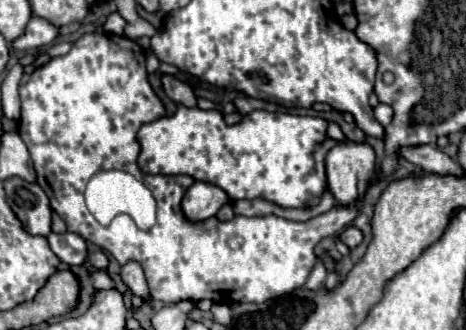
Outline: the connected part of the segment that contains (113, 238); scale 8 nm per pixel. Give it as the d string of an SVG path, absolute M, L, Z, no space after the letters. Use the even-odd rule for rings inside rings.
M88 32L82 34L70 48L68 54L52 58L48 64L34 70L30 80L20 86L22 98L22 118L20 118L20 136L26 142L36 170L36 182L44 188L50 198L50 208L66 222L70 232L80 234L86 242L100 246L110 252L120 264L128 260L136 260L142 264L148 288L154 298L170 304L180 300L212 300L214 304L236 304L236 302L266 302L284 294L290 294L294 288L300 288L314 262L314 246L328 236L334 236L342 228L346 228L358 216L358 204L350 208L332 208L326 214L310 218L306 222L292 222L278 216L260 216L246 218L234 216L232 220L220 222L218 218L208 218L202 222L186 220L182 212L182 196L188 186L194 182L190 176L144 176L136 164L138 158L138 142L136 132L142 124L152 122L164 114L164 104L154 94L146 76L146 54L144 50L130 38L104 34L104 32ZM98 170L126 170L142 180L158 202L160 214L158 222L150 230L136 228L134 220L128 214L116 216L110 226L100 226L94 216L88 212L84 204L84 188L90 176ZM228 236L240 236L242 244L234 250L228 246Z

